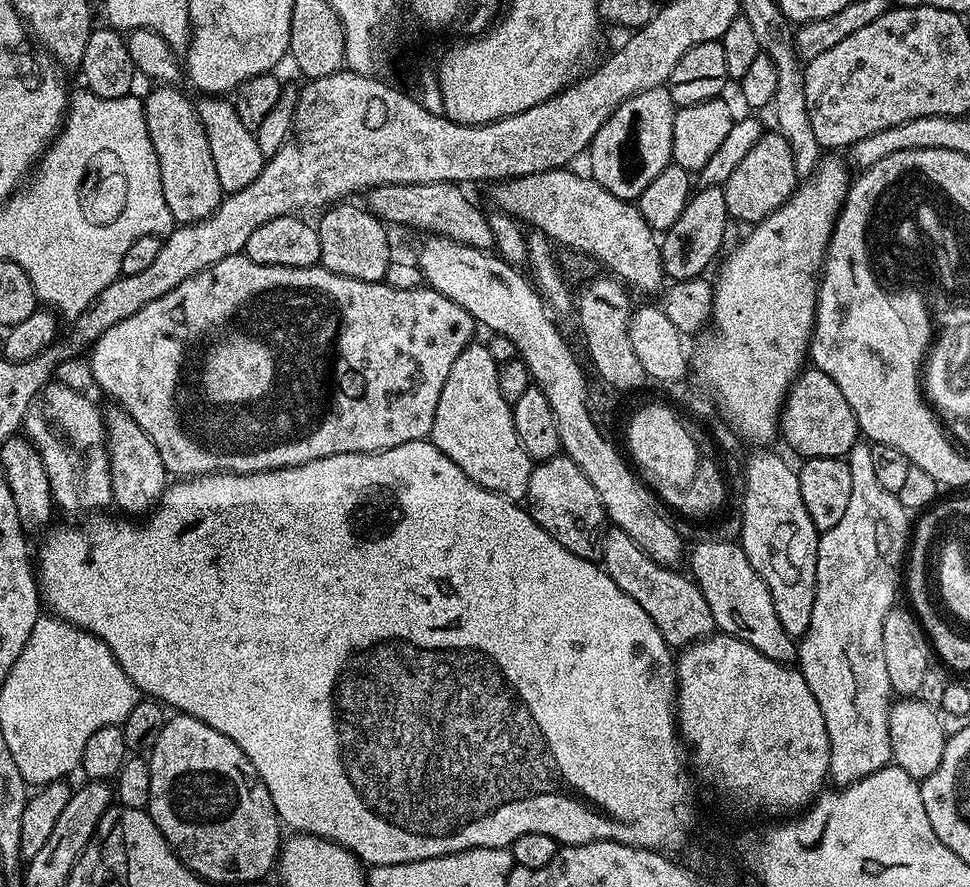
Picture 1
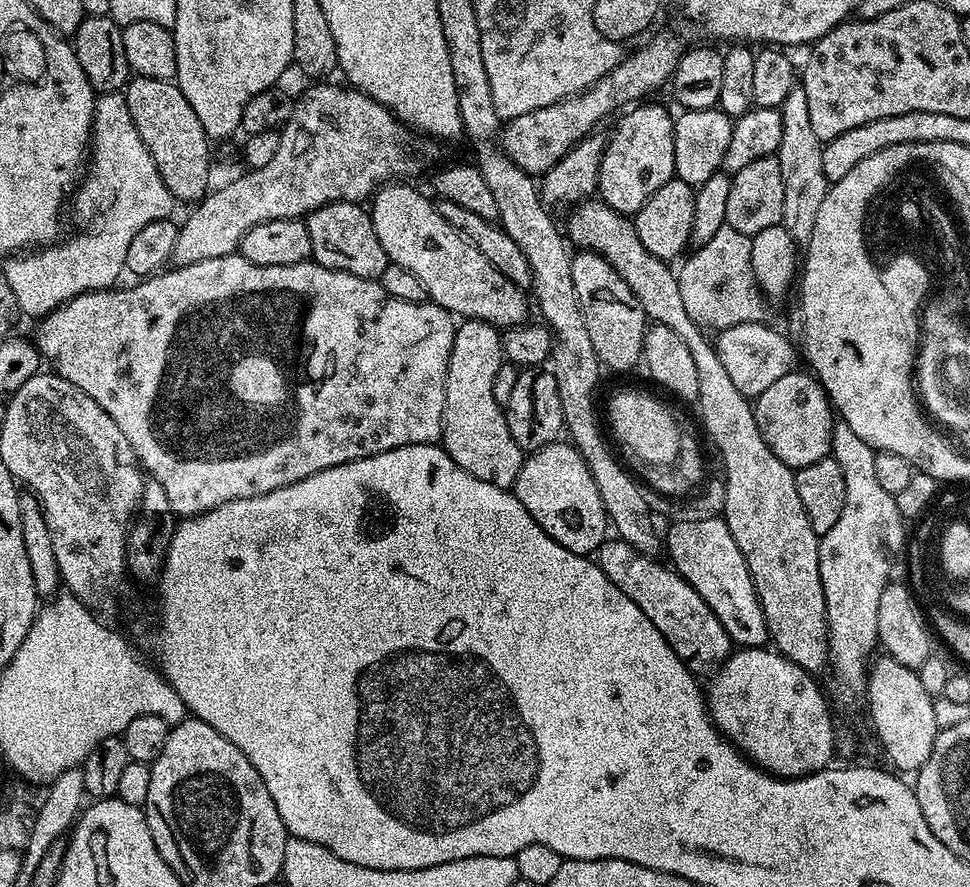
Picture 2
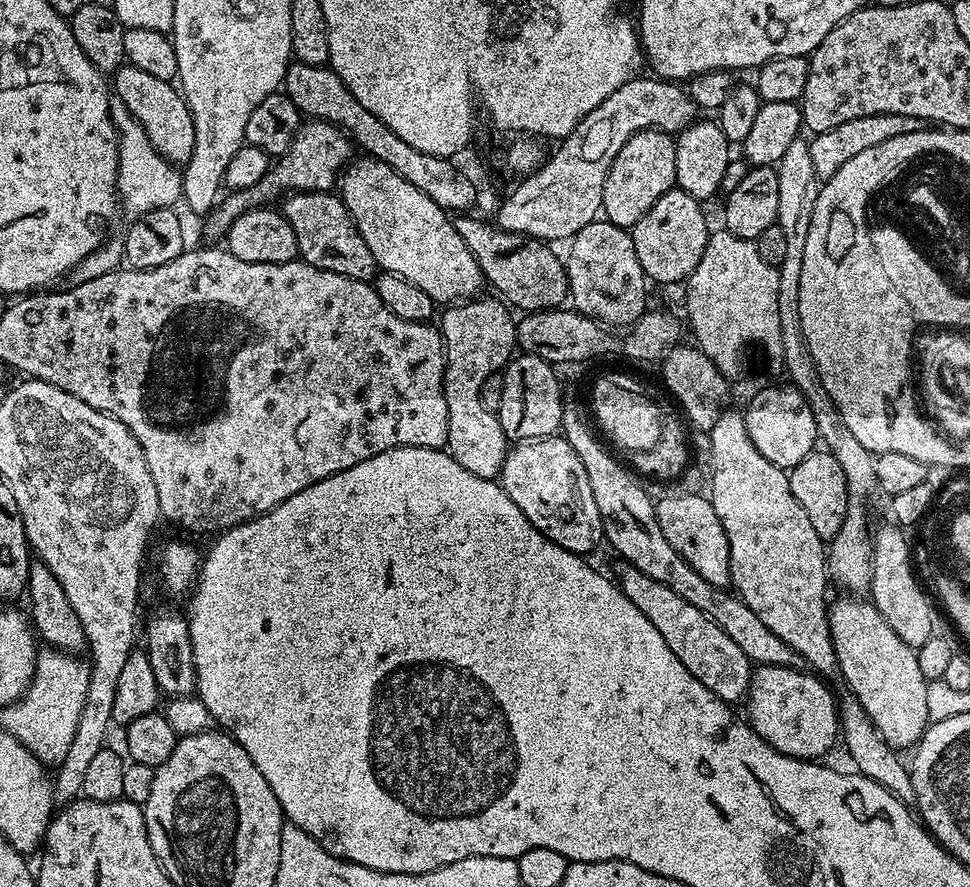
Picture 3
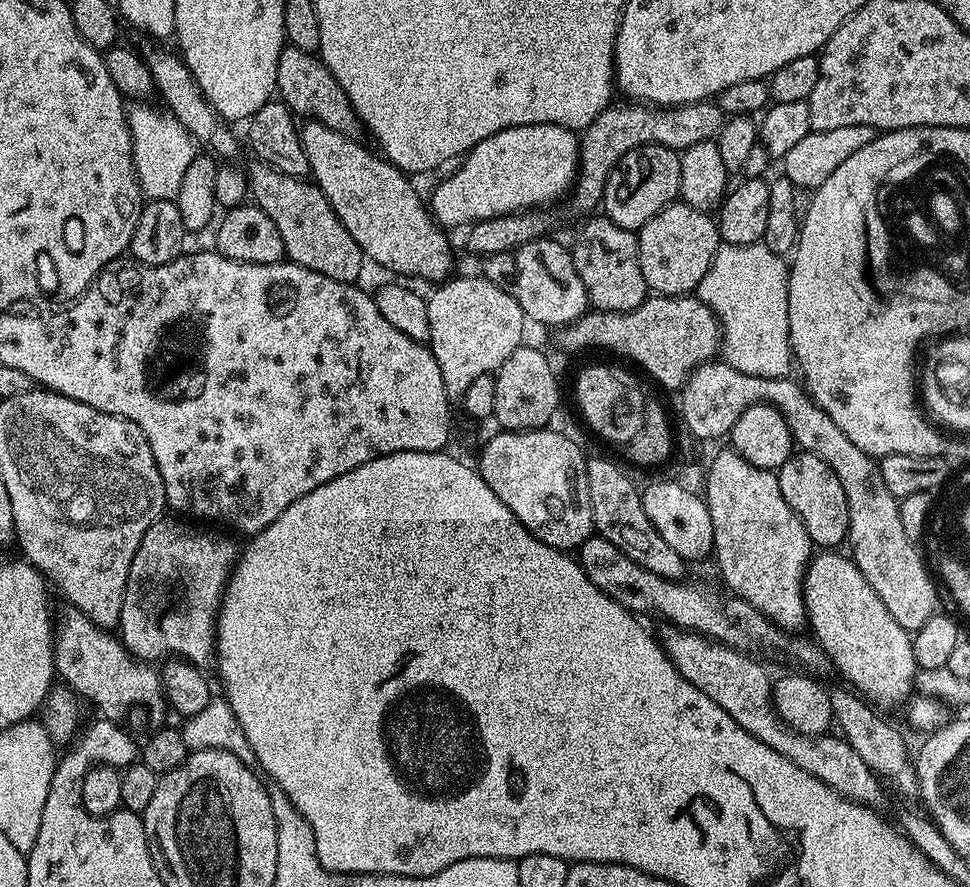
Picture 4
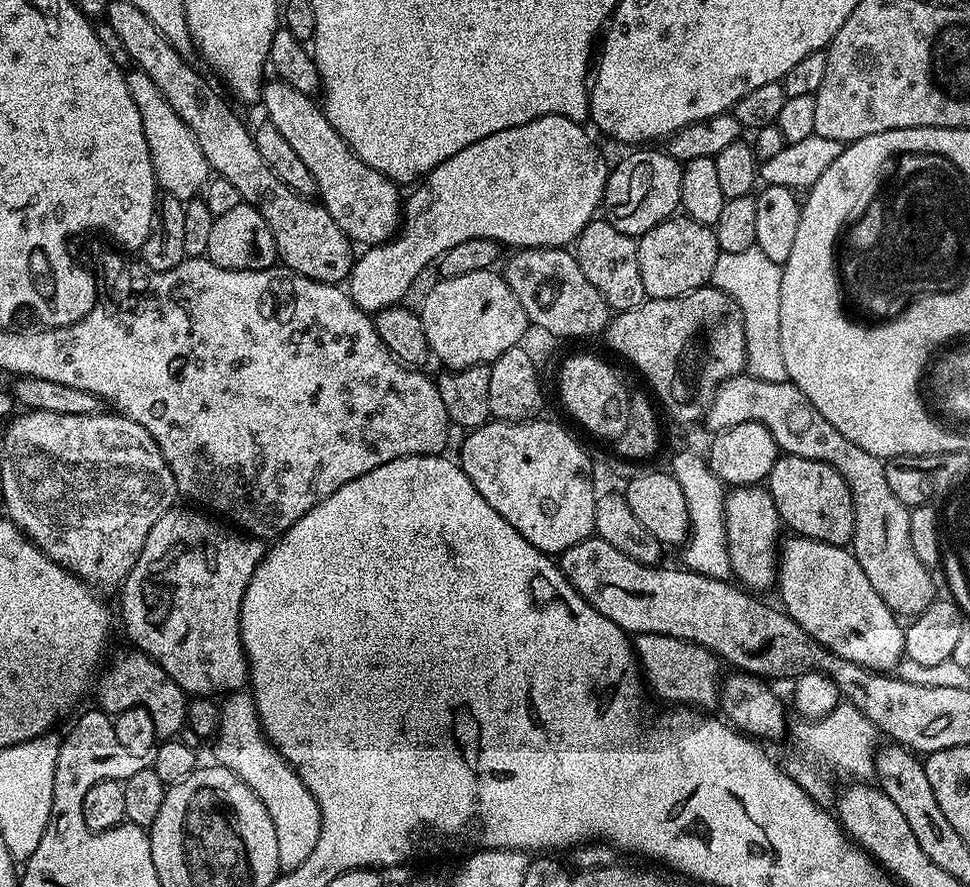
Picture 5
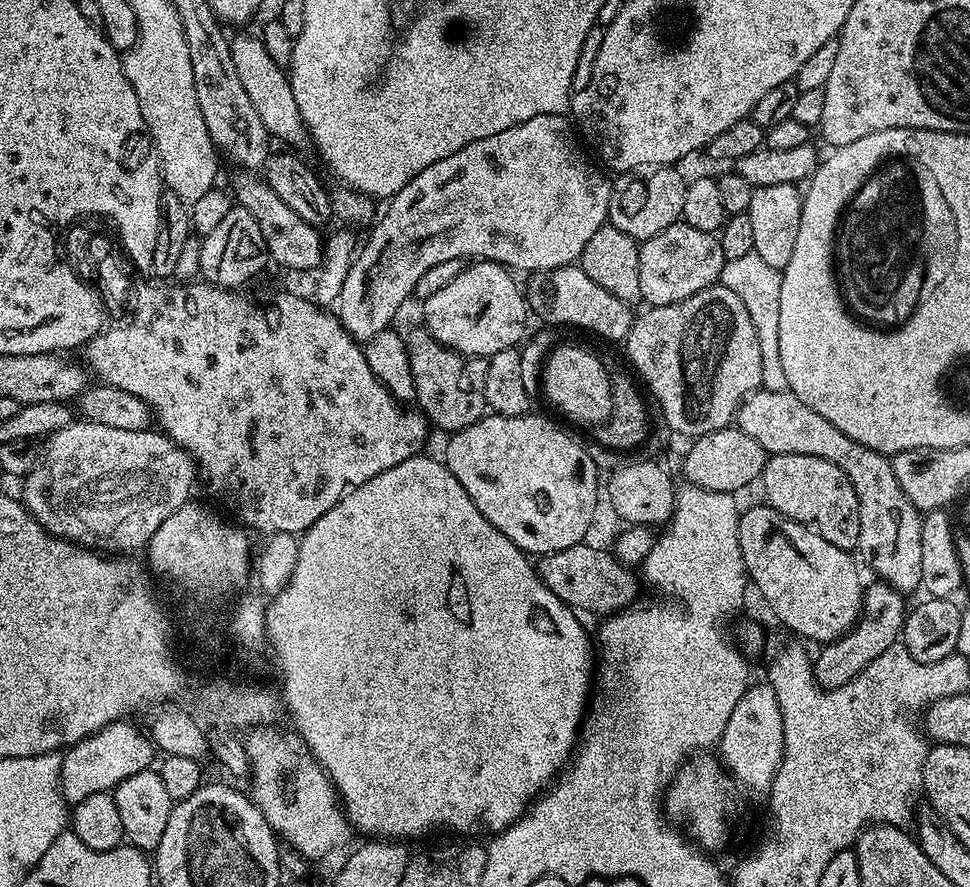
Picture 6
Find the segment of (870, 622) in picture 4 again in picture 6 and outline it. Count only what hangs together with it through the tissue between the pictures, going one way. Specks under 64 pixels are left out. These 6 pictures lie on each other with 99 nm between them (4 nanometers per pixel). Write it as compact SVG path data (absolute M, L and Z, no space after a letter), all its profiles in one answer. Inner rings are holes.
M759 502L753 508L745 507L740 514L740 545L742 558L748 571L748 579L764 595L772 612L792 632L797 632L805 641L838 640L849 628L856 625L864 606L865 581L860 581L860 572L845 549L826 542L814 530L778 514L767 502Z

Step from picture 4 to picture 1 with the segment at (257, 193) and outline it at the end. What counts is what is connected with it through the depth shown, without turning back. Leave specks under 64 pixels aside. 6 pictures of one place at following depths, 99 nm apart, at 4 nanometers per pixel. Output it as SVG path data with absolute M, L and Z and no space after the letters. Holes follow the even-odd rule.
M337 202L331 205L323 213L325 216L321 218L320 224L318 223L316 233L320 243L319 267L346 278L381 283L386 274L386 266L390 266L394 258L392 244L388 241L389 229L384 221L368 211L367 207L360 205L359 208L356 204L348 203L352 202Z

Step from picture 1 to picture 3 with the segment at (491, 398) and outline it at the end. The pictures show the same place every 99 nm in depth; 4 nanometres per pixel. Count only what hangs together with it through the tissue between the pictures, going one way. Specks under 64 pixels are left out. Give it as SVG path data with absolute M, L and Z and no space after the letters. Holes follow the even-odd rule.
M473 298L463 302L453 303L443 309L439 317L438 331L444 338L444 397L446 398L446 410L448 411L448 443L446 451L449 456L462 466L462 470L470 470L470 474L478 474L478 478L496 480L500 475L504 459L510 451L510 441L502 430L500 420L494 412L486 410L482 406L482 394L480 387L490 374L501 371L508 361L513 359L517 351L516 346L516 320L507 303L499 299L480 300Z

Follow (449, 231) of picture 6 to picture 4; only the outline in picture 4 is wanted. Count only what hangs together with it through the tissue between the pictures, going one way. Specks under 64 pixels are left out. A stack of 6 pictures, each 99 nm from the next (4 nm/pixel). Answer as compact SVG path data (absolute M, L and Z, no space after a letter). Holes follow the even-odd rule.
M531 124L530 126L514 126L502 130L498 134L494 134L490 138L486 138L482 142L478 142L478 146L474 146L463 157L461 166L457 172L452 172L436 189L432 192L432 200L430 199L430 211L433 220L445 230L451 228L463 229L465 226L477 224L479 220L489 220L495 216L511 216L513 212L523 212L525 210L540 210L545 206L544 204L552 204L559 196L567 197L573 184L576 183L576 173L580 170L580 141L577 133L570 131L568 128L563 128L557 124Z

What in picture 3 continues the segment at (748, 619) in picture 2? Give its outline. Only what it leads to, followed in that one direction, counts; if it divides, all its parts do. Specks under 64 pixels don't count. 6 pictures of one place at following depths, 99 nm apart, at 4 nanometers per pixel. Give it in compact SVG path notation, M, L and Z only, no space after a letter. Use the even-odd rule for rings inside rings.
M667 494L661 495L655 501L655 505L658 526L662 526L662 534L666 538L666 542L670 542L670 546L674 546L674 550L678 550L682 559L694 570L698 570L698 574L702 574L702 578L706 578L706 582L710 582L715 588L728 588L732 579L730 574L730 546L726 538L726 530L722 530L722 522L718 522L718 514L714 514L711 499L704 494Z

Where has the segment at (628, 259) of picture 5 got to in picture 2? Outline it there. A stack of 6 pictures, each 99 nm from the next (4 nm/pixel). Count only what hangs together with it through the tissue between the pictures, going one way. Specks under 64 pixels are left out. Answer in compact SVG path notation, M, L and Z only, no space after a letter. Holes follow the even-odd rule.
M577 251L572 257L572 273L578 306L582 310L582 322L586 322L590 342L594 342L594 354L598 354L605 369L630 371L635 364L641 363L646 331L644 308L638 298L634 298L634 290L630 290L622 274L618 274L618 270L596 252Z

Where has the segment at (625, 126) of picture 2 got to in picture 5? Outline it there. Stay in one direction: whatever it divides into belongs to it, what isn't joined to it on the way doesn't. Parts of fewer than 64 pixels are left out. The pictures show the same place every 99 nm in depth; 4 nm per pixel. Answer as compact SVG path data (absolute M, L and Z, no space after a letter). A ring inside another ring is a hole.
M644 146L632 150L625 160L620 160L608 173L608 181L604 187L602 201L603 215L612 223L614 230L622 230L622 234L639 238L654 226L677 215L682 194L681 161L669 156L667 151L655 152L655 147Z

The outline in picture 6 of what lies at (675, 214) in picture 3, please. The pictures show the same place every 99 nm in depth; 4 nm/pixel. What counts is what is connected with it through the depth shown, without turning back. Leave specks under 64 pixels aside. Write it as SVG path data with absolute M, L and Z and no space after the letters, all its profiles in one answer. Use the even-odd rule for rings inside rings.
M677 222L666 226L658 234L640 244L638 254L638 286L640 300L645 305L657 308L690 298L698 290L706 290L719 281L725 258L720 237L706 230L694 230L694 226Z

